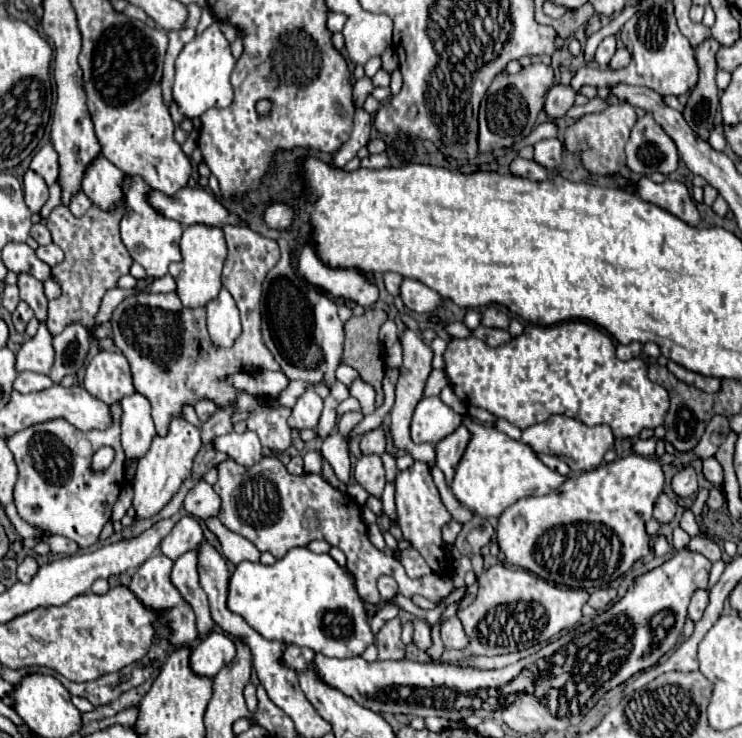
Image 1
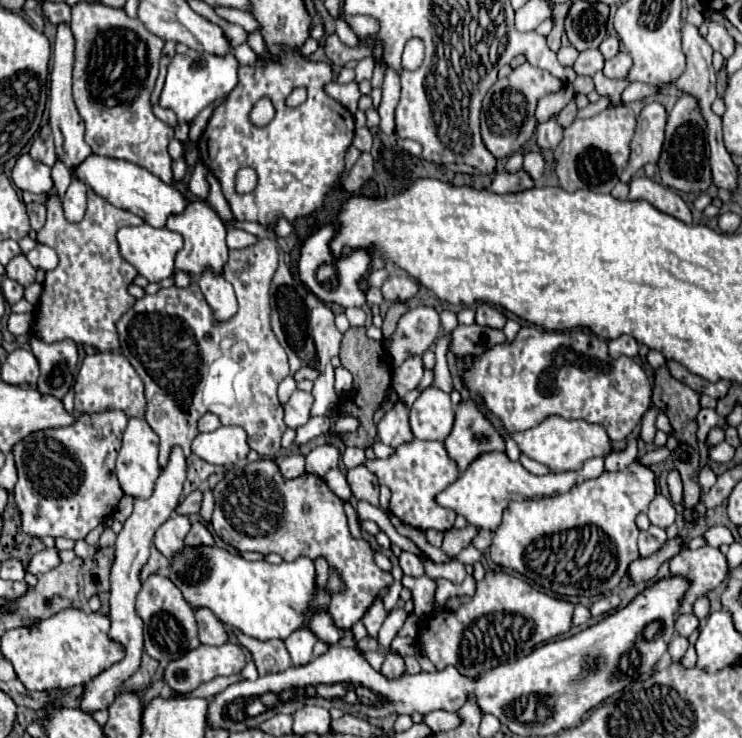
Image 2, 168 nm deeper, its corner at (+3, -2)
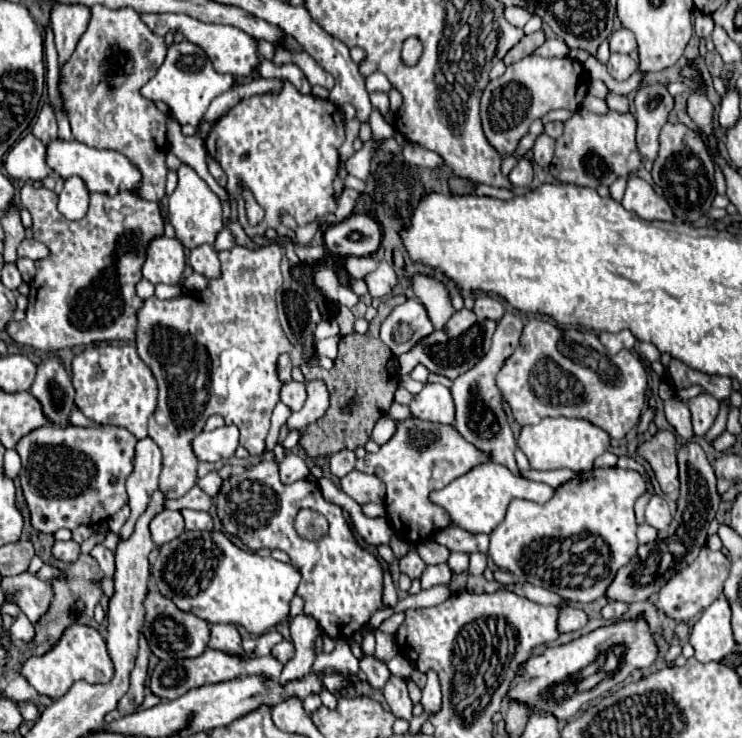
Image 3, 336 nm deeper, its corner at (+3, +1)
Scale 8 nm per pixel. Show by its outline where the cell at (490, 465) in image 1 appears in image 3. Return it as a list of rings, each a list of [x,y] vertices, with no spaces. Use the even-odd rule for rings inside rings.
[[[480,463],[474,469],[470,469],[466,475],[454,479],[450,485],[446,485],[440,491],[430,493],[430,501],[444,507],[452,523],[456,527],[462,527],[470,533],[490,533],[496,525],[502,523],[506,515],[506,507],[512,499],[526,499],[534,503],[546,503],[554,495],[554,489],[546,483],[536,483],[524,477],[516,477],[508,467],[500,463]]]

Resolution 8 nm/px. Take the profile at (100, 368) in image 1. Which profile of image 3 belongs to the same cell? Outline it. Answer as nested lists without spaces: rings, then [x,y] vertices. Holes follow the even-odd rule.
[[[94,345],[84,349],[72,361],[72,383],[76,389],[76,407],[94,423],[126,427],[136,439],[148,435],[148,417],[156,409],[156,381],[150,369],[138,357],[134,345]]]

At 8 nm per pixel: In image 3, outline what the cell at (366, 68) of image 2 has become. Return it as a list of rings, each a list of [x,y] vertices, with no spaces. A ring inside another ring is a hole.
[[[374,71],[372,75],[366,77],[366,89],[368,91],[390,91],[390,87],[392,87],[390,81],[378,71]]]

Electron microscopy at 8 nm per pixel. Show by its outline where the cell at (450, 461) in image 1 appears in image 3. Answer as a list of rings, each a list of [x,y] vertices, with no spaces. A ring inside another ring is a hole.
[[[506,313],[502,317],[502,321],[498,321],[498,329],[492,337],[490,353],[478,365],[474,365],[474,369],[456,377],[454,385],[452,385],[452,397],[454,397],[454,403],[456,403],[456,423],[454,423],[456,431],[468,443],[472,443],[476,449],[486,453],[490,457],[490,461],[506,465],[516,475],[518,475],[518,467],[516,467],[516,461],[514,461],[516,441],[514,441],[512,429],[506,421],[506,415],[504,415],[504,409],[502,409],[502,403],[500,403],[502,395],[498,393],[494,377],[496,377],[498,369],[502,367],[502,361],[506,357],[510,357],[510,353],[514,353],[514,349],[518,347],[522,327],[524,327],[524,323],[522,323],[520,317]]]

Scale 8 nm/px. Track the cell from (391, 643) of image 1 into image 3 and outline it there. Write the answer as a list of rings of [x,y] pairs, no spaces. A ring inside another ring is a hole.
[[[390,675],[390,679],[386,681],[382,695],[386,697],[392,713],[396,717],[402,717],[406,721],[412,719],[412,701],[408,697],[408,689],[406,689],[406,681],[402,677]]]

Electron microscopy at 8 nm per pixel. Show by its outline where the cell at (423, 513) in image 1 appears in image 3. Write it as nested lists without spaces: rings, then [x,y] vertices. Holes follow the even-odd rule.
[[[410,417],[398,423],[394,437],[382,445],[378,453],[366,453],[364,459],[356,461],[356,467],[386,483],[386,515],[390,525],[400,539],[416,545],[450,525],[448,511],[428,499],[430,491],[446,487],[484,461],[488,461],[488,457],[482,457],[474,445],[462,441],[452,425],[434,425]]]

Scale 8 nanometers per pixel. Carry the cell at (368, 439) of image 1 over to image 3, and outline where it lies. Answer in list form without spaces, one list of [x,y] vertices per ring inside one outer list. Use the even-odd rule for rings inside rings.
[[[342,449],[330,457],[330,471],[336,477],[344,477],[354,469],[354,463],[356,463],[356,453],[350,449]]]

